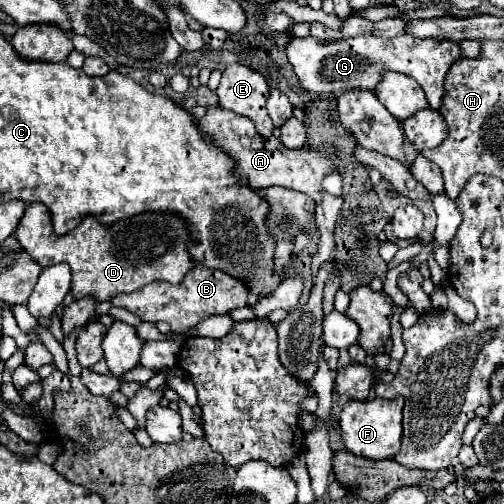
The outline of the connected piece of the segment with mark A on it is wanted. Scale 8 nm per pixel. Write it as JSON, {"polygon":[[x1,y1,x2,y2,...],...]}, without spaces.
{"polygon":[[208,105,206,115,202,119,198,119,196,125,198,125,200,133,212,145,216,145,218,149,224,149,236,161,234,173,238,177,244,177,252,191,260,191,270,185,282,185,282,187,292,187,296,191,302,191,316,201,316,215,314,217,316,217,316,225,320,231,318,251,312,257,312,277,316,279,320,265,324,265,324,261,328,261,332,251,336,249,334,225,336,225,343,200,326,193,322,189,322,179,326,175,338,171,336,159,332,159,334,155,338,155,338,149,334,145,288,149,282,145,282,141,278,137,266,137,266,139,260,137,260,133,252,125,252,121,248,121,248,117,240,117,236,113,230,113,228,109,222,109,222,105]]}

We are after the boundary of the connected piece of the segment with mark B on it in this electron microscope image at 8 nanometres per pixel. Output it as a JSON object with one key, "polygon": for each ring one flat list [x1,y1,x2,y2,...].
{"polygon":[[196,265,180,285,170,283,148,283,142,289,134,293,120,293,112,299,116,307,126,307,132,313,140,315,144,321,158,323,166,321,174,333,186,333,188,329,196,327,202,319,210,315,226,315,236,307,248,305,248,285,244,281,220,271,220,269,208,269,204,265]]}

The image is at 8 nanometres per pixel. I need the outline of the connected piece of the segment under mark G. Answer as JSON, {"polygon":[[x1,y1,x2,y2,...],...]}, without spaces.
{"polygon":[[360,35,354,39,340,39,334,43,318,41,314,37,290,37,286,45,286,57,306,91,324,95,340,93,344,89,370,89,374,91,378,77,384,69,410,75,424,89,428,107,438,109,444,95,444,77,450,65,460,59,458,43,442,39,418,39,398,35,394,39,378,39,372,35]]}

